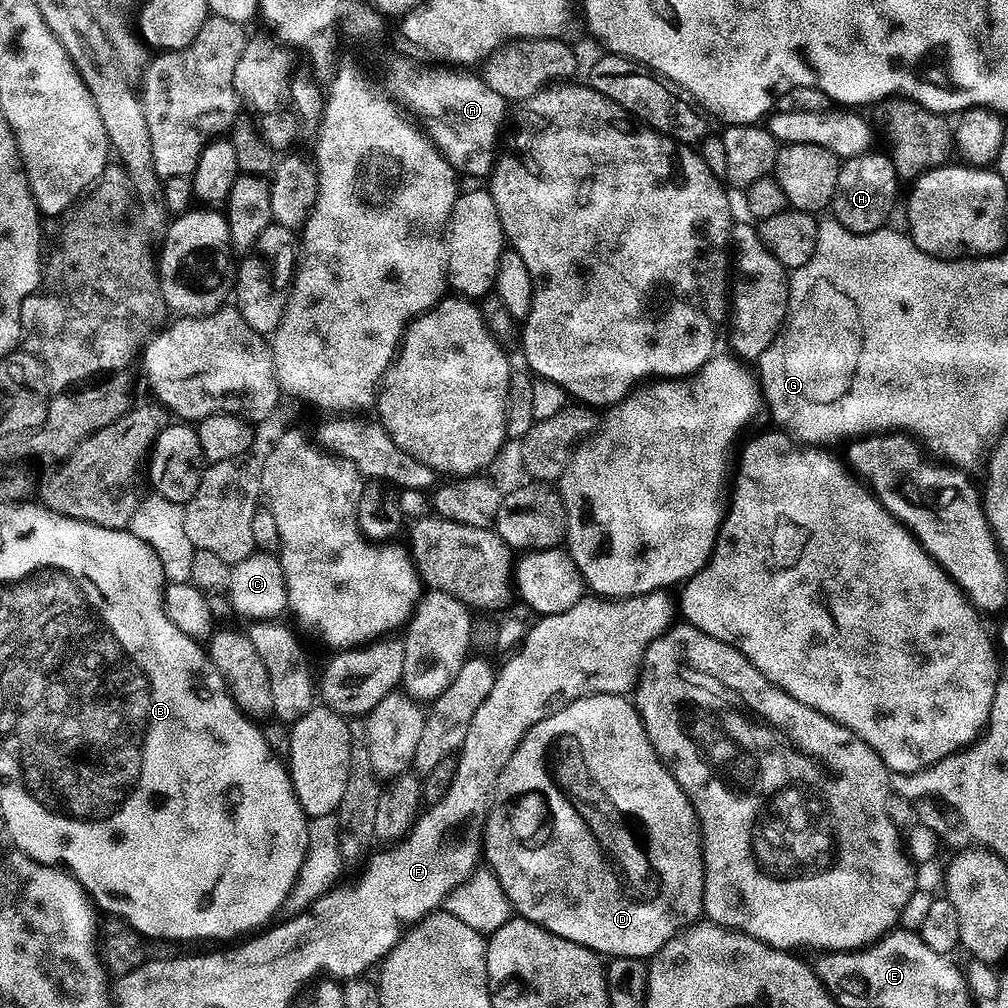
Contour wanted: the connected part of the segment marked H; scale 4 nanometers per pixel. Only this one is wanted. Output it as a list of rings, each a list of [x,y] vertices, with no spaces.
[[[869,150],[861,156],[847,157],[840,165],[838,186],[832,196],[830,212],[834,219],[851,232],[873,232],[889,223],[888,215],[896,204],[898,177],[892,157],[883,151]]]

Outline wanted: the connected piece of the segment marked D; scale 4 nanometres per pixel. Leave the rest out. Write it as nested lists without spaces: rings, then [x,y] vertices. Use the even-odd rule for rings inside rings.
[[[598,694],[570,700],[563,708],[542,718],[542,722],[535,724],[523,736],[492,792],[492,808],[488,812],[488,821],[484,823],[482,856],[498,882],[502,882],[502,890],[506,890],[506,898],[510,898],[515,915],[550,930],[550,934],[558,934],[558,938],[578,942],[604,958],[651,958],[680,929],[697,923],[704,911],[704,849],[700,839],[700,821],[696,819],[696,811],[686,794],[658,758],[640,712],[627,695]]]

